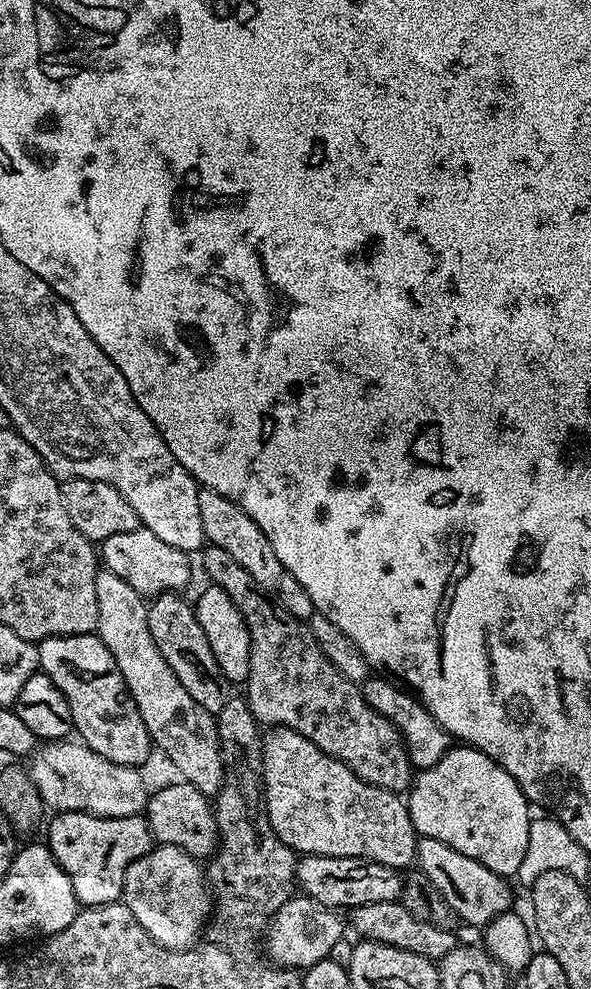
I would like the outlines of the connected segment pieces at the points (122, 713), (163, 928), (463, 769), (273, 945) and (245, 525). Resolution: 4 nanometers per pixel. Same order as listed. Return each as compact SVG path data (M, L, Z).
M99 635L55 636L39 641L39 671L50 677L54 686L62 690L66 702L70 702L72 727L75 735L90 750L94 750L109 759L126 767L135 768L154 751L146 722L138 714L138 706L114 662L114 654L106 650Z
M161 844L134 861L124 875L123 904L154 942L175 952L193 947L201 939L214 908L205 869L196 864L199 864L197 857Z
M449 747L448 753L434 762L434 766L415 773L406 793L406 803L417 837L438 838L438 842L446 842L446 846L458 850L458 854L466 854L466 858L482 862L486 870L494 870L494 874L499 876L512 878L517 875L522 858L526 855L533 817L528 814L530 805L518 782L514 782L514 778L510 778L510 774L502 770L494 758L482 754L477 748Z
M294 894L268 921L262 937L262 948L267 959L281 968L306 970L329 959L334 944L345 939L344 924L339 911L327 908L303 894Z
M201 488L198 494L198 510L202 510L205 541L226 550L226 554L230 554L230 558L234 558L234 562L238 562L238 566L242 566L242 570L246 570L246 574L254 578L257 588L274 590L286 573L282 562L278 562L278 554L274 554L274 546L270 546L270 538L262 534L254 518L250 518L246 510L230 502L230 498L222 498L222 494L212 492L209 488Z

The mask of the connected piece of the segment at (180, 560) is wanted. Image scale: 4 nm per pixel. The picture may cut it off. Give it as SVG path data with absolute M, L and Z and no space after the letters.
M143 526L129 530L127 534L113 534L106 538L99 545L98 556L107 571L118 574L122 582L134 586L134 590L145 598L155 598L163 592L179 593L192 576L192 568L188 565L189 553L162 542L154 530Z

